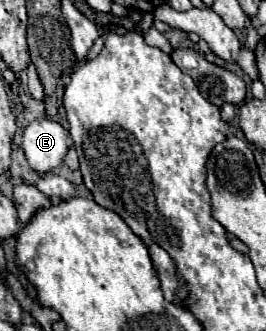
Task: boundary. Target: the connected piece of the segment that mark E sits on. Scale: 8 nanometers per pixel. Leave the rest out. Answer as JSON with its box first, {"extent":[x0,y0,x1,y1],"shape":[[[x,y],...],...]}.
{"extent":[22,119,70,175],"shape":[[[54,119],[32,121],[22,137],[22,149],[30,167],[42,175],[62,163],[70,143],[68,131]]]}

